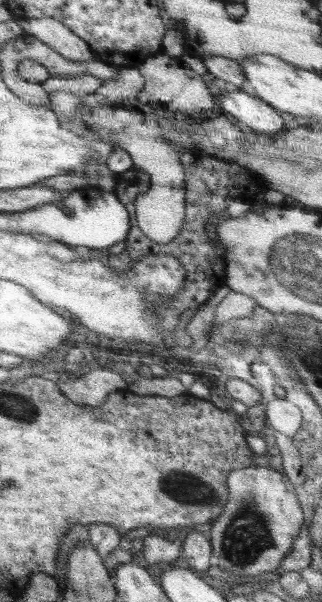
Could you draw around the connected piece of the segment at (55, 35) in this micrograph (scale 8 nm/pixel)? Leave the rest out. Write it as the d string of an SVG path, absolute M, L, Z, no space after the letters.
M44 16L38 19L17 18L16 20L26 34L38 38L67 60L90 62L94 59L89 43L61 20Z

